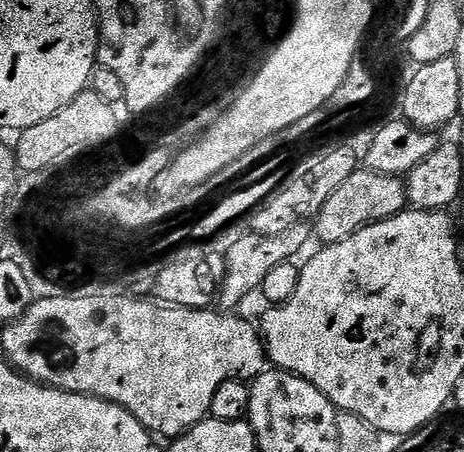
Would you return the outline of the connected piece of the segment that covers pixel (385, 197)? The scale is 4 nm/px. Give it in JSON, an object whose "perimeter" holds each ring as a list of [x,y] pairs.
{"perimeter":[[[356,170],[353,174],[349,174],[349,178],[345,178],[345,182],[341,182],[341,186],[337,186],[329,194],[327,201],[321,205],[319,212],[313,217],[313,236],[314,239],[316,236],[320,240],[318,242],[320,245],[335,244],[339,240],[349,238],[352,232],[365,227],[366,224],[376,224],[379,220],[388,220],[389,217],[396,216],[407,207],[407,192],[402,179],[366,170]]]}

